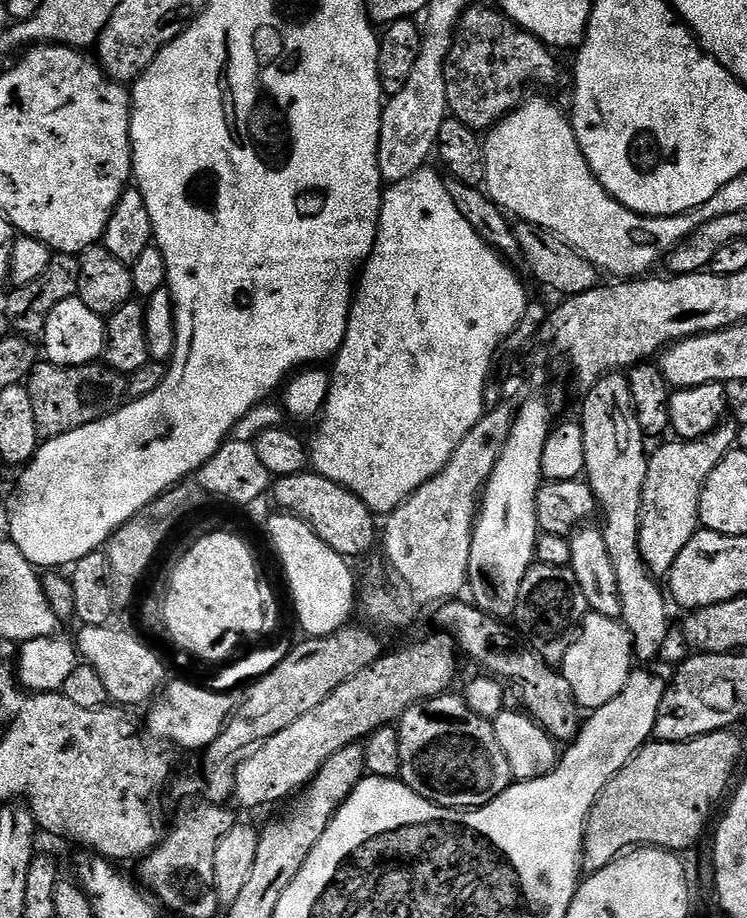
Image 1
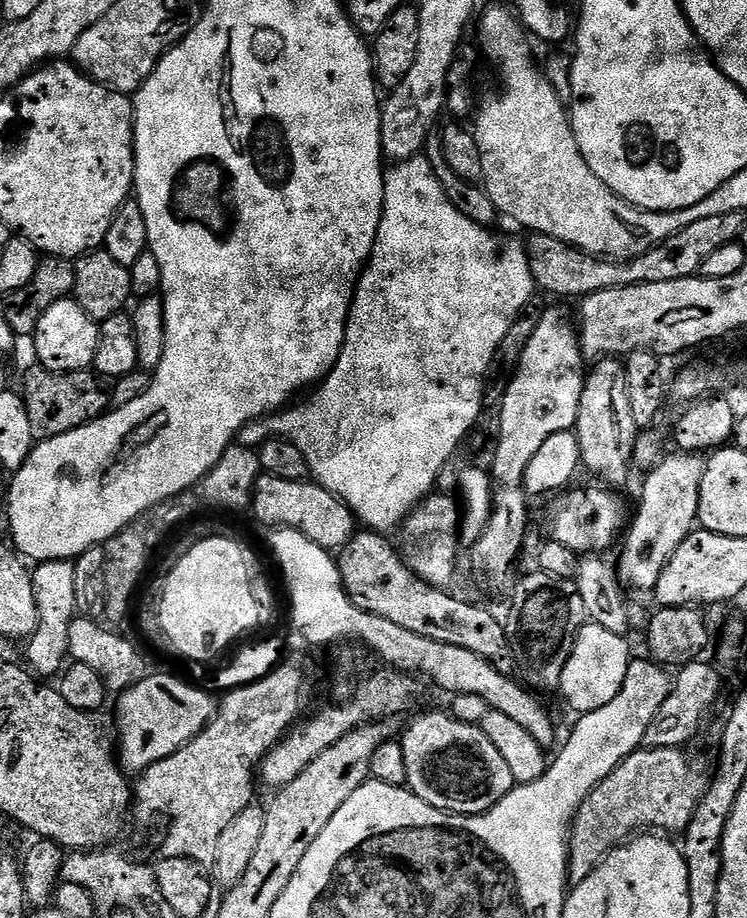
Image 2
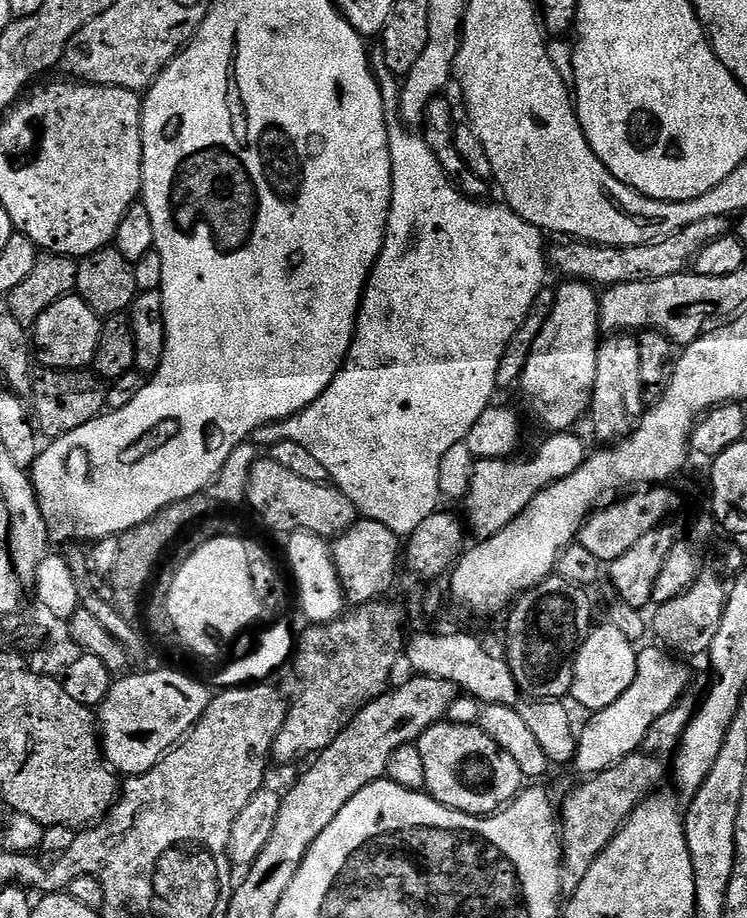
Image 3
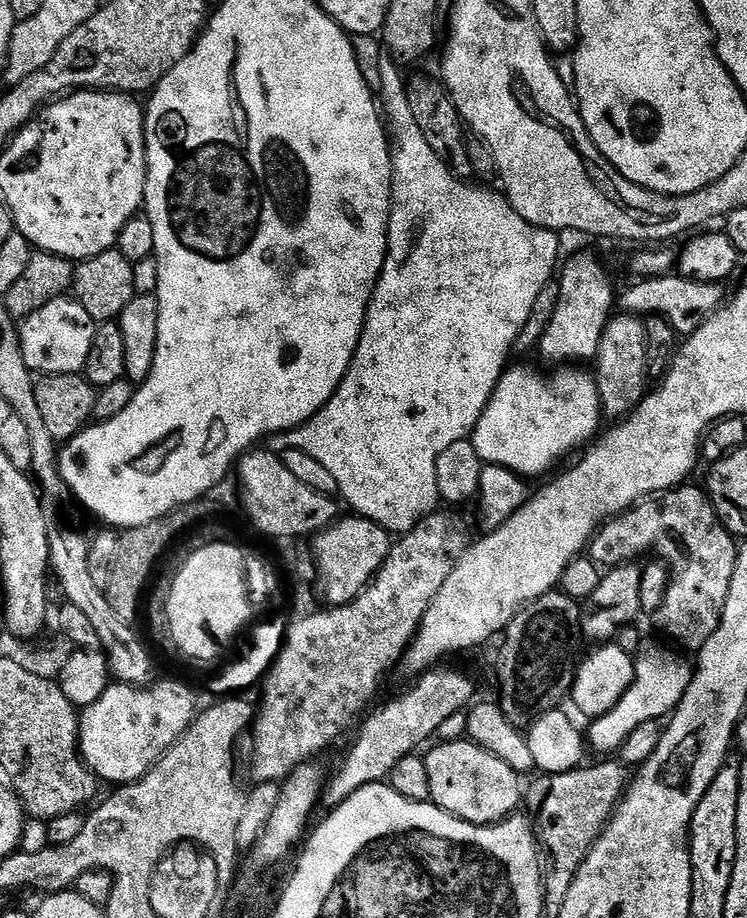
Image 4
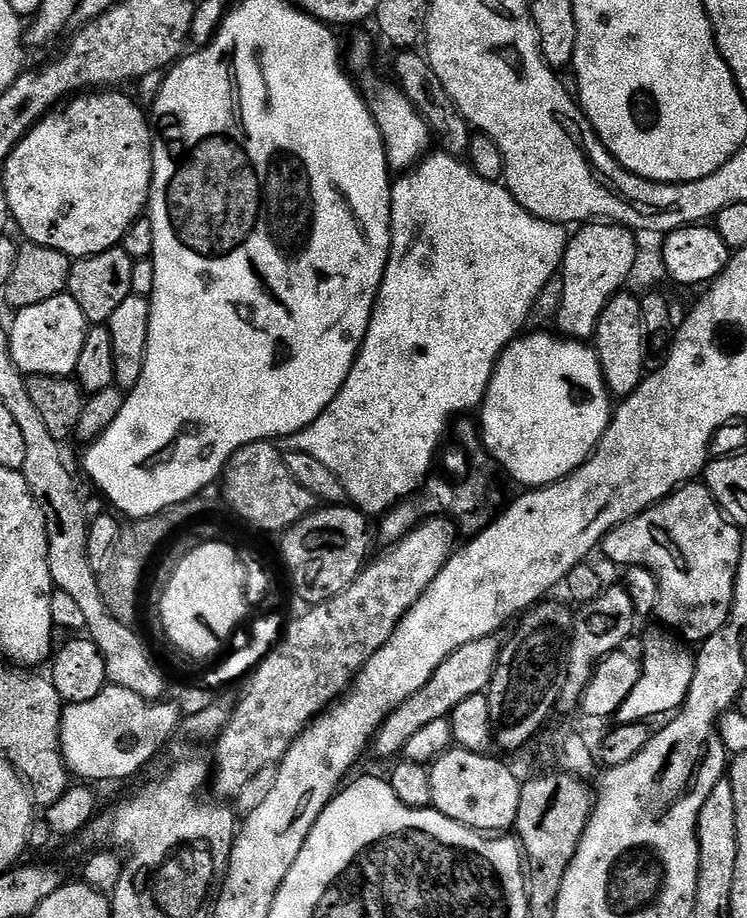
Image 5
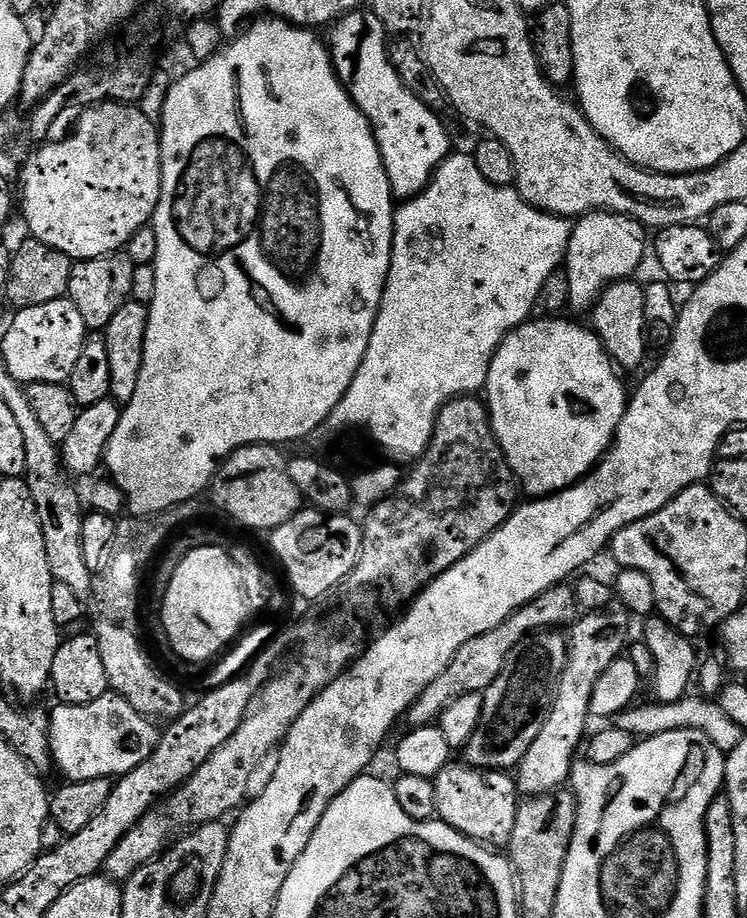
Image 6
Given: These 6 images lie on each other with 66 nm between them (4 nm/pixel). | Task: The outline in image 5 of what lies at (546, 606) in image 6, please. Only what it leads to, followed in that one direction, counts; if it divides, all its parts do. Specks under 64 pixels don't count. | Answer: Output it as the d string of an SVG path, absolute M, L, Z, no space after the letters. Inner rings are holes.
M499 635L478 638L474 642L466 642L438 670L434 670L434 678L418 690L402 706L395 708L386 719L384 725L376 731L374 741L374 752L380 756L397 756L403 753L406 742L422 730L422 726L427 726L429 722L438 722L451 717L452 712L458 706L458 702L466 702L466 698L474 698L487 693L488 685L492 682L492 675L496 673L496 667L500 661L500 651L504 648L504 640Z

